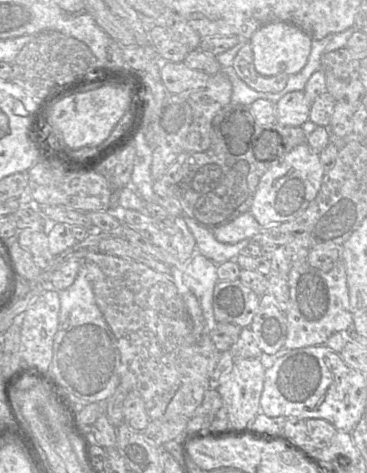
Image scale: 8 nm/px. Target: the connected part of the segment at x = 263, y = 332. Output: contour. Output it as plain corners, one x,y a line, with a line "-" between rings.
270,294
260,297
249,326
264,355
278,355
287,337
287,319
277,300

